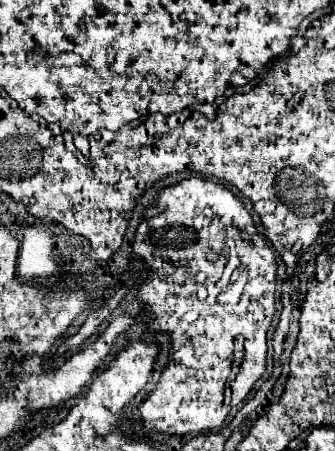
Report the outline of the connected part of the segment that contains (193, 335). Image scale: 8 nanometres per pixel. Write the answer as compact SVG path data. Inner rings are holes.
M189 177L177 181L165 187L157 203L143 211L141 223L133 239L133 259L143 259L149 271L147 279L137 289L137 297L151 315L151 319L147 321L149 331L167 331L171 339L171 353L167 357L167 365L161 371L161 379L155 385L155 389L147 395L147 399L139 405L139 415L145 431L161 431L169 435L211 433L223 425L230 409L243 402L253 383L265 371L266 335L275 313L275 271L277 271L273 249L265 243L267 241L259 237L245 205L225 185L207 179ZM211 197L217 197L219 201L217 205L209 207ZM234 280L238 282L234 287L236 290L228 290L228 286ZM237 335L244 337L243 361L235 381L231 383L233 395L231 404L225 407L223 391L225 391L225 381L229 377L229 359L231 359L229 351L233 351L233 339Z

